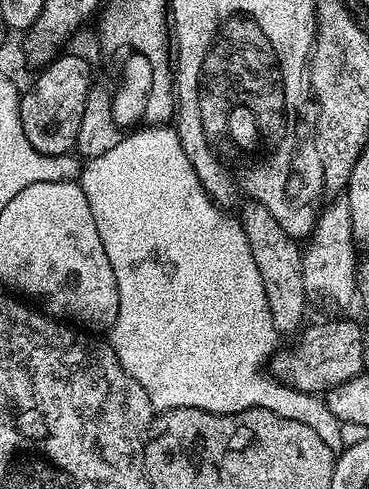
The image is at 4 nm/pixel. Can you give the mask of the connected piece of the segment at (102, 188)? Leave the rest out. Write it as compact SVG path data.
M145 124L142 127L142 130L137 130L134 134L126 133L119 140L119 144L111 148L111 152L103 152L103 156L95 160L97 195L94 193L91 198L95 228L99 228L99 240L103 240L107 260L111 260L111 268L115 272L115 280L119 288L119 316L111 331L111 345L115 356L119 356L125 371L135 380L139 380L139 384L143 384L143 392L147 392L147 400L151 400L154 411L195 408L214 412L243 412L258 406L275 412L275 416L287 416L287 420L299 420L299 424L307 424L307 428L312 428L324 442L332 443L335 438L335 419L331 408L327 408L324 397L285 386L267 369L267 363L278 349L279 335L271 320L271 312L267 308L267 292L263 292L263 280L259 276L255 256L251 256L251 244L247 244L247 236L243 232L240 221L236 217L228 218L221 211L224 209L205 191L199 176L195 176L195 168L191 168L191 160L187 160L187 152L183 152L183 144L172 125Z

